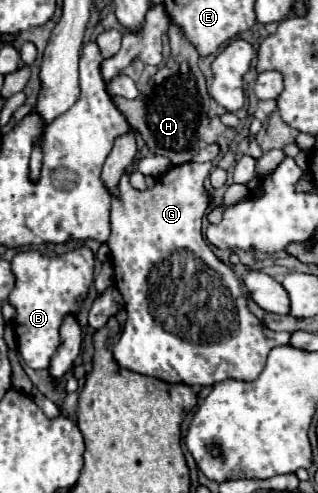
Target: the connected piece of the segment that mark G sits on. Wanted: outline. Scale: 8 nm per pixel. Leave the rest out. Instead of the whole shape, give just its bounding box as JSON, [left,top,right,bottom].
[106,161,290,385]

